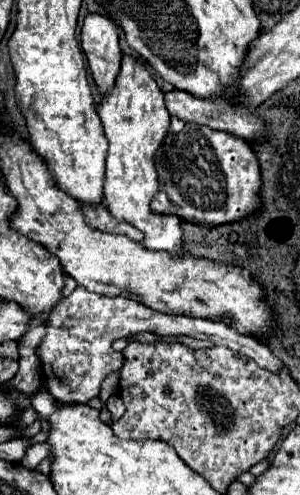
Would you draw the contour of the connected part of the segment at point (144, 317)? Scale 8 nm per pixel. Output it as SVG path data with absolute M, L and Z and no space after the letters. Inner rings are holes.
M77 287L69 297L61 299L59 305L47 315L45 323L45 337L35 349L37 359L41 361L43 371L47 373L47 391L57 397L59 401L77 401L87 403L89 399L97 397L101 391L101 383L113 371L119 371L123 365L123 355L117 353L111 343L119 337L137 333L137 331L153 331L159 335L191 335L195 339L209 341L213 345L225 345L235 349L247 357L253 357L259 367L279 371L281 361L255 337L239 333L235 327L213 321L213 319L199 319L199 317L185 317L185 315L169 315L157 313L129 297L109 297L91 293L85 287Z

